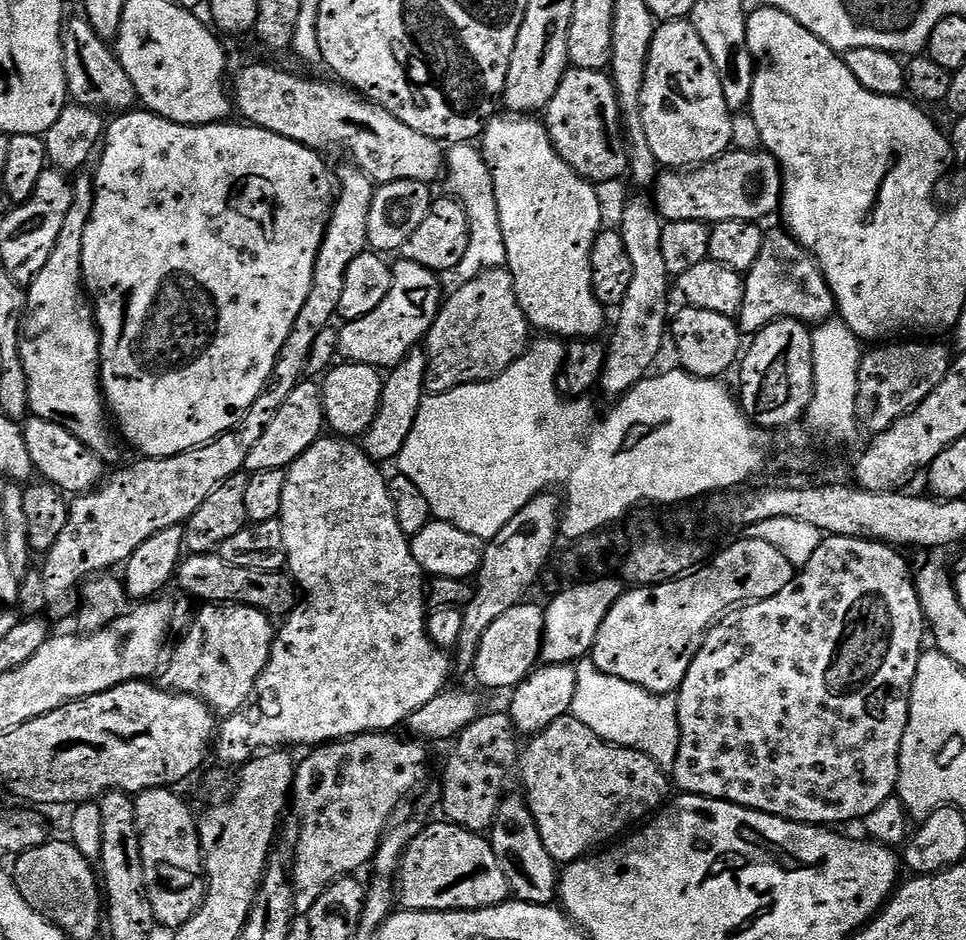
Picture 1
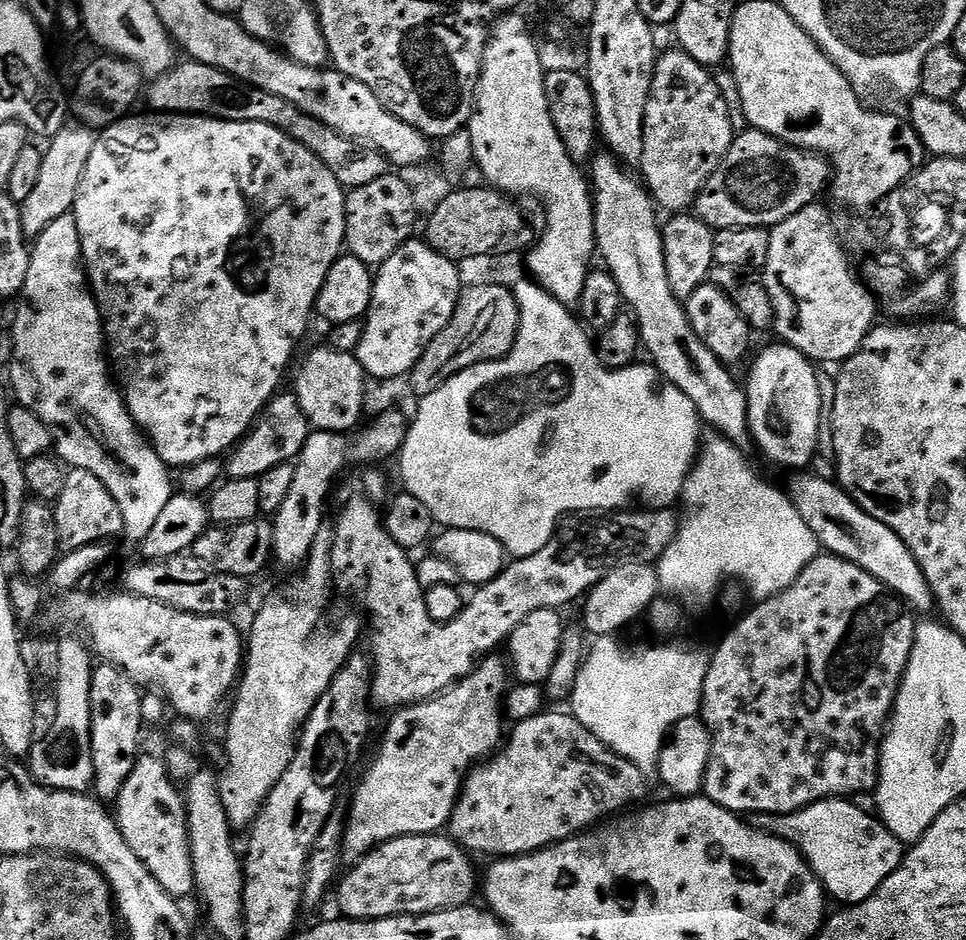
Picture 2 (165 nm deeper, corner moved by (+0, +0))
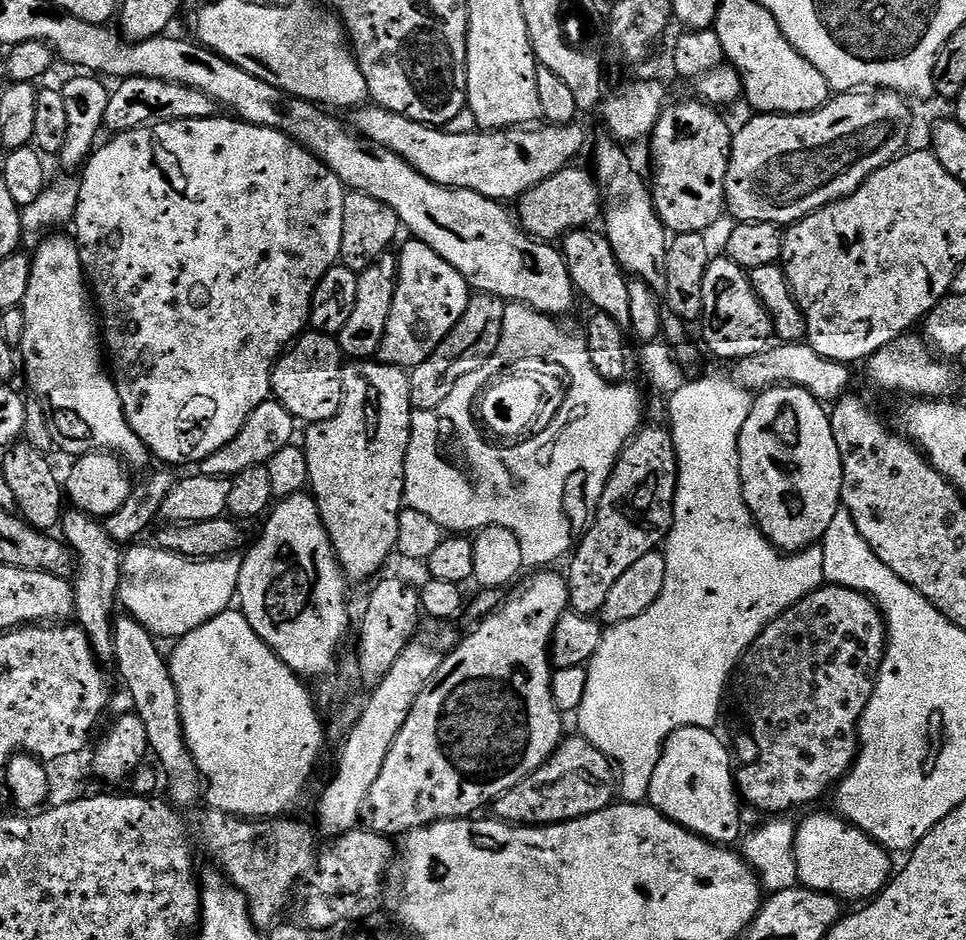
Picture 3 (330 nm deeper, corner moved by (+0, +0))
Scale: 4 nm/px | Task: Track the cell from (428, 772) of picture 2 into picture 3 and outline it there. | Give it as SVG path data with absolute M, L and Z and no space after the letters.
M536 570L531 573L532 576L524 584L524 589L517 596L512 596L503 601L500 607L490 616L483 617L481 628L476 628L456 649L445 655L444 665L434 674L434 678L418 694L414 706L410 710L410 718L406 718L406 726L394 738L394 746L390 746L390 754L386 754L386 763L382 765L382 774L378 774L378 782L370 786L370 794L366 794L364 811L362 813L363 827L369 832L379 832L382 836L389 838L400 838L415 828L421 828L427 824L433 824L439 820L458 820L461 818L472 818L477 815L479 808L491 805L506 790L518 786L534 770L543 766L545 760L551 756L552 751L556 749L557 744L565 739L564 732L565 717L559 710L552 693L552 675L554 665L550 659L550 649L552 647L552 634L564 612L569 611L568 607L568 581L563 575L560 576L556 570Z

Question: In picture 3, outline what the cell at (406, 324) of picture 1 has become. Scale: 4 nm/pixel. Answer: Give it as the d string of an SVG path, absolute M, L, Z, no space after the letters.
M408 238L404 249L398 252L400 269L394 290L394 306L390 306L390 322L386 322L386 334L378 359L382 364L393 364L405 370L422 366L434 350L454 330L458 318L466 314L470 289L466 278L458 274L446 258L442 258L426 242Z

